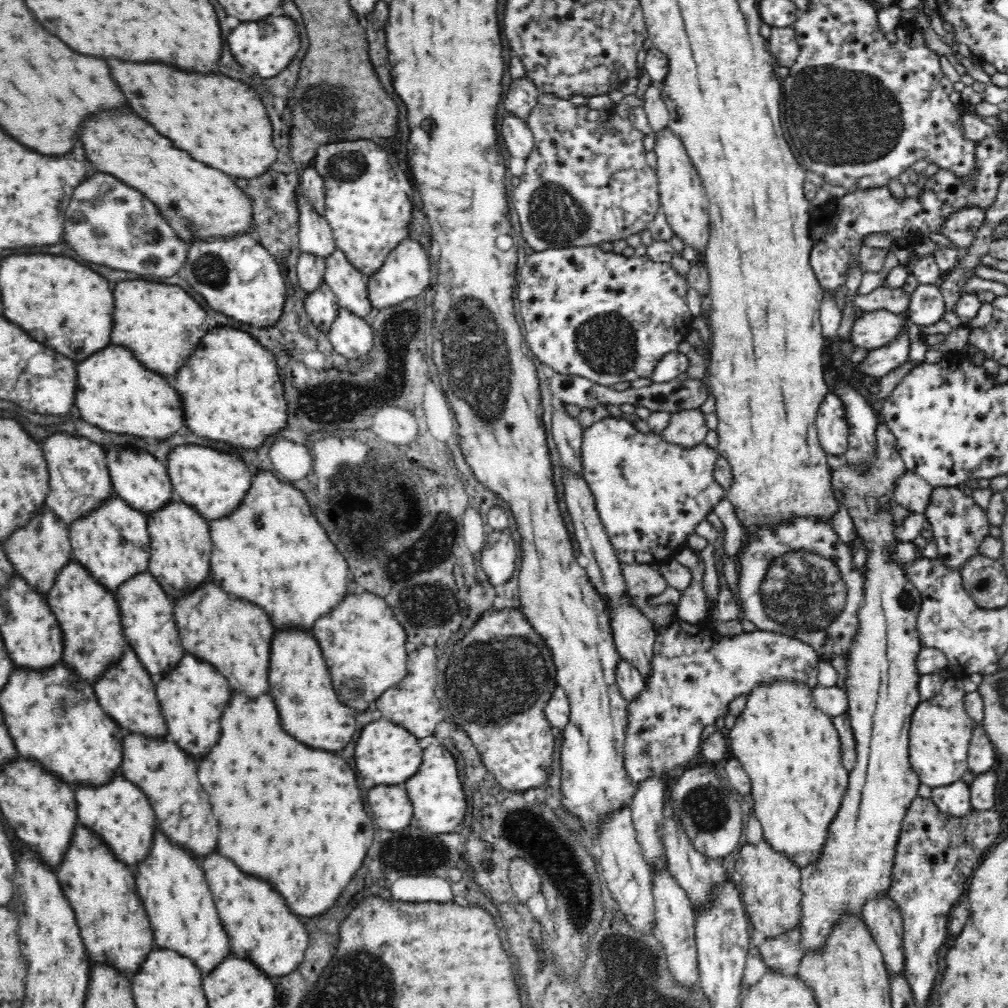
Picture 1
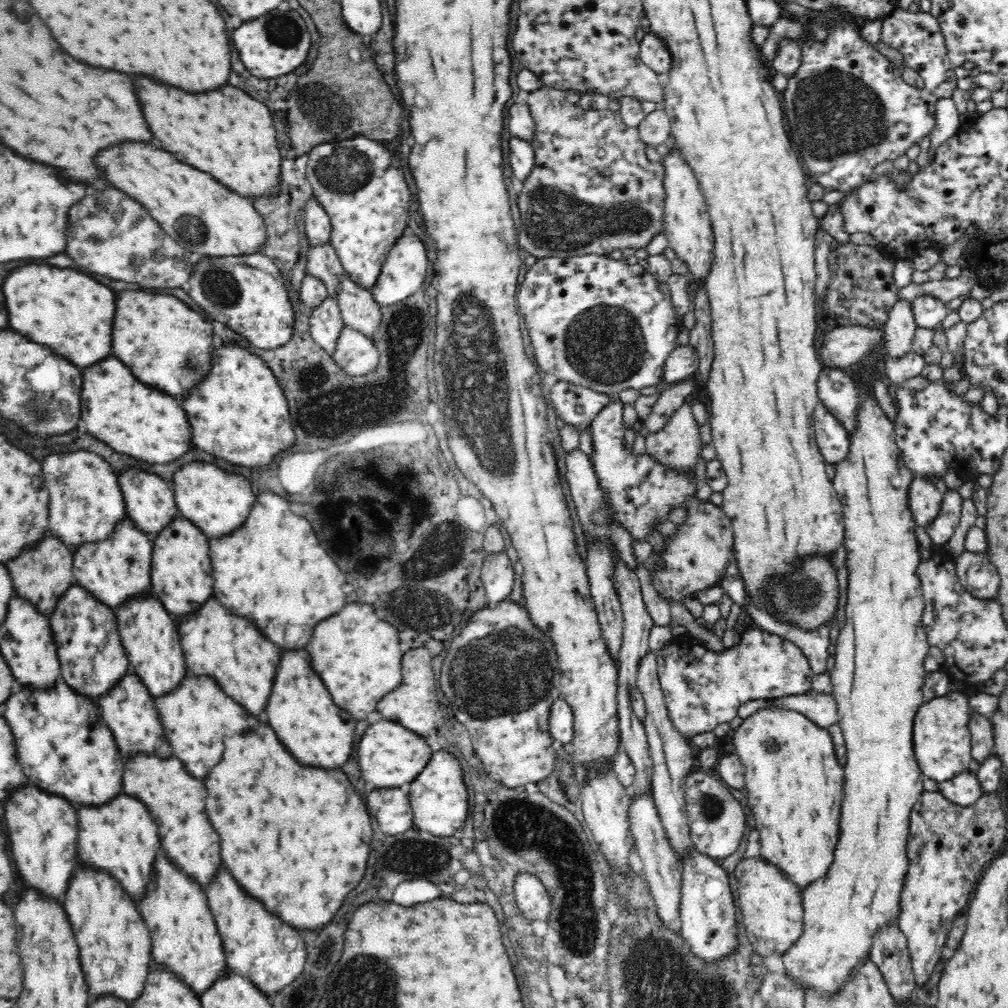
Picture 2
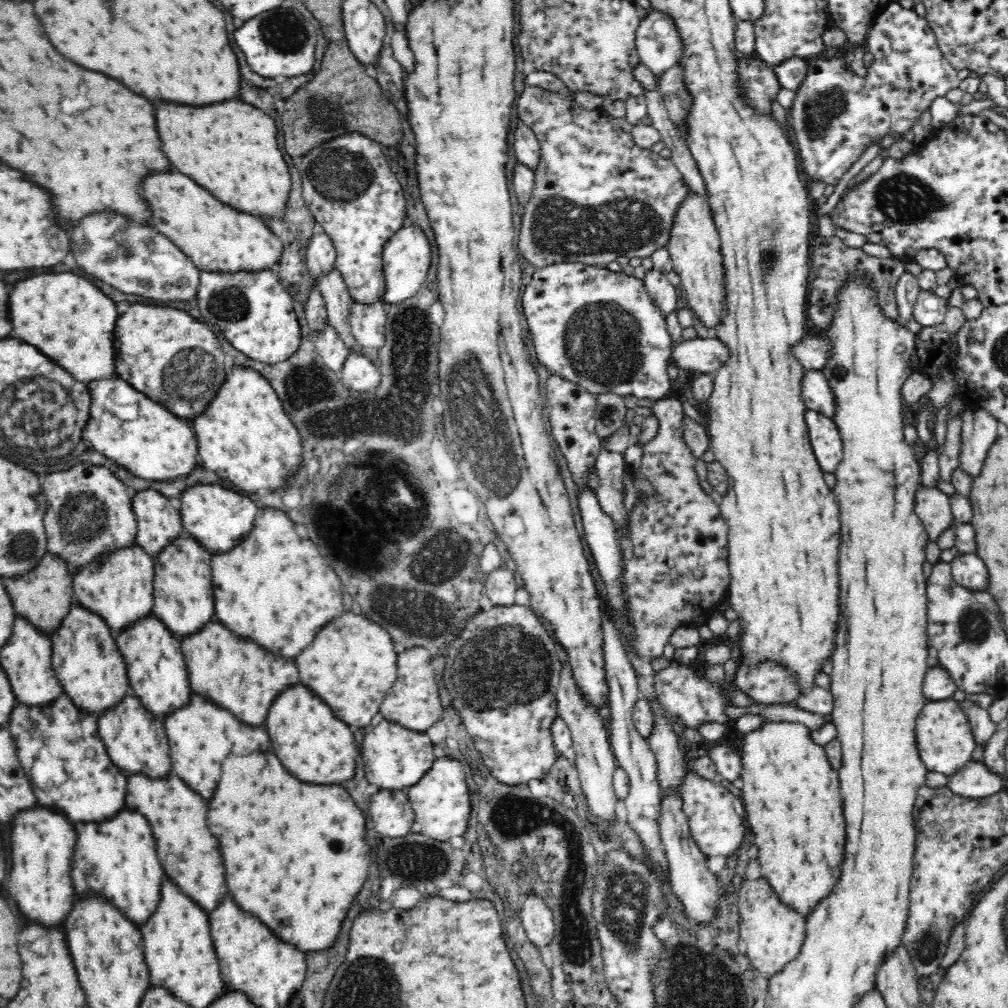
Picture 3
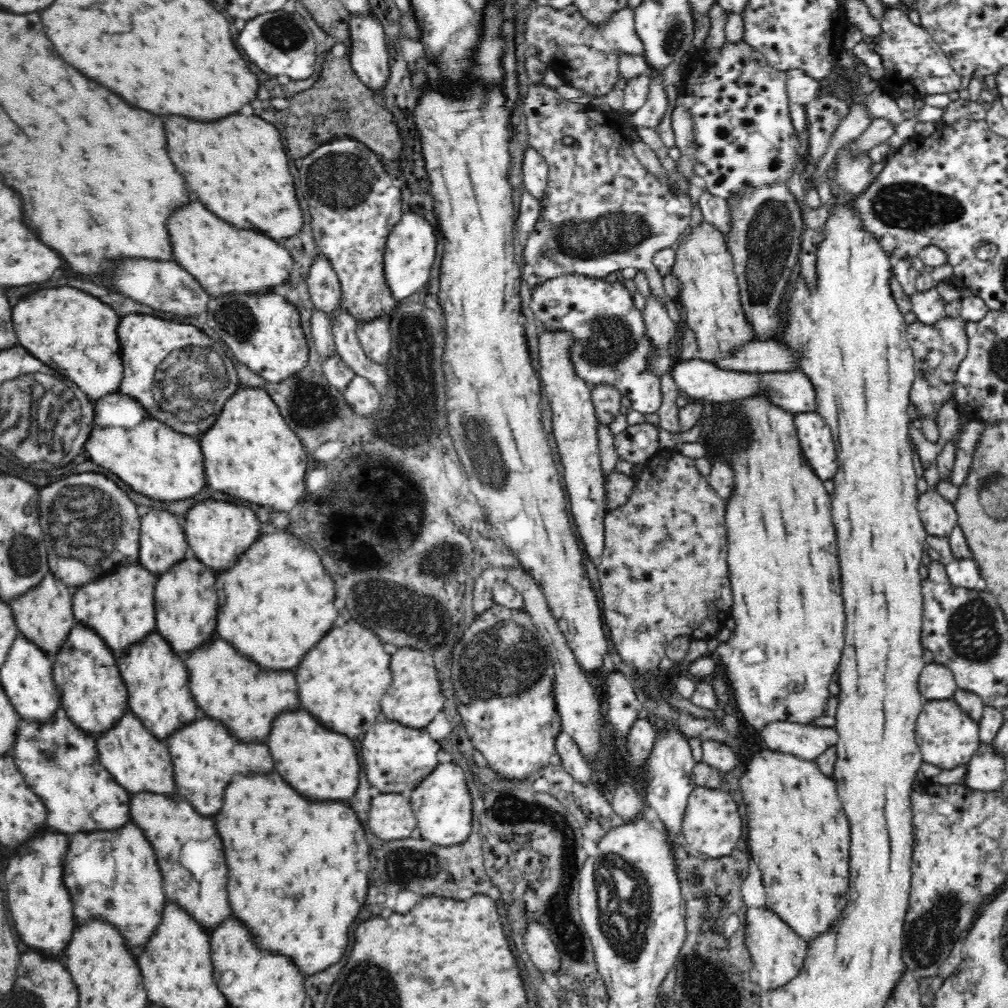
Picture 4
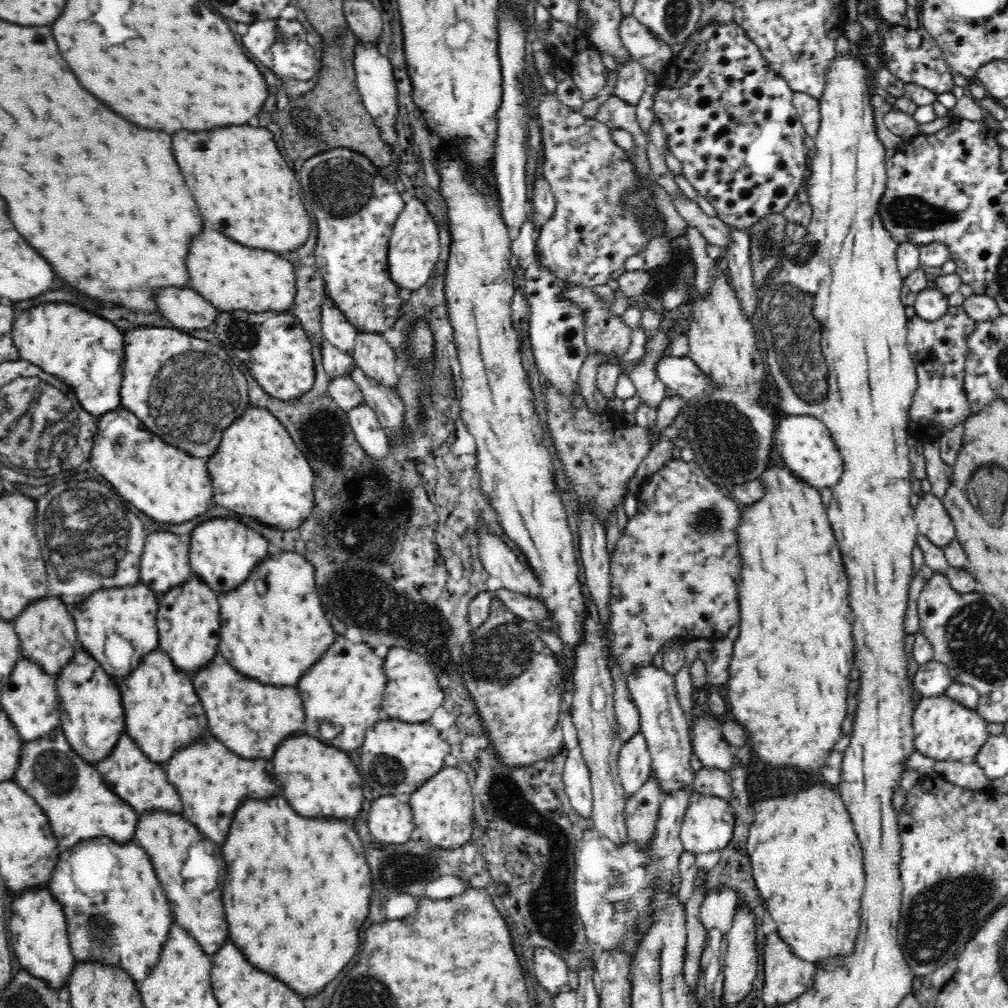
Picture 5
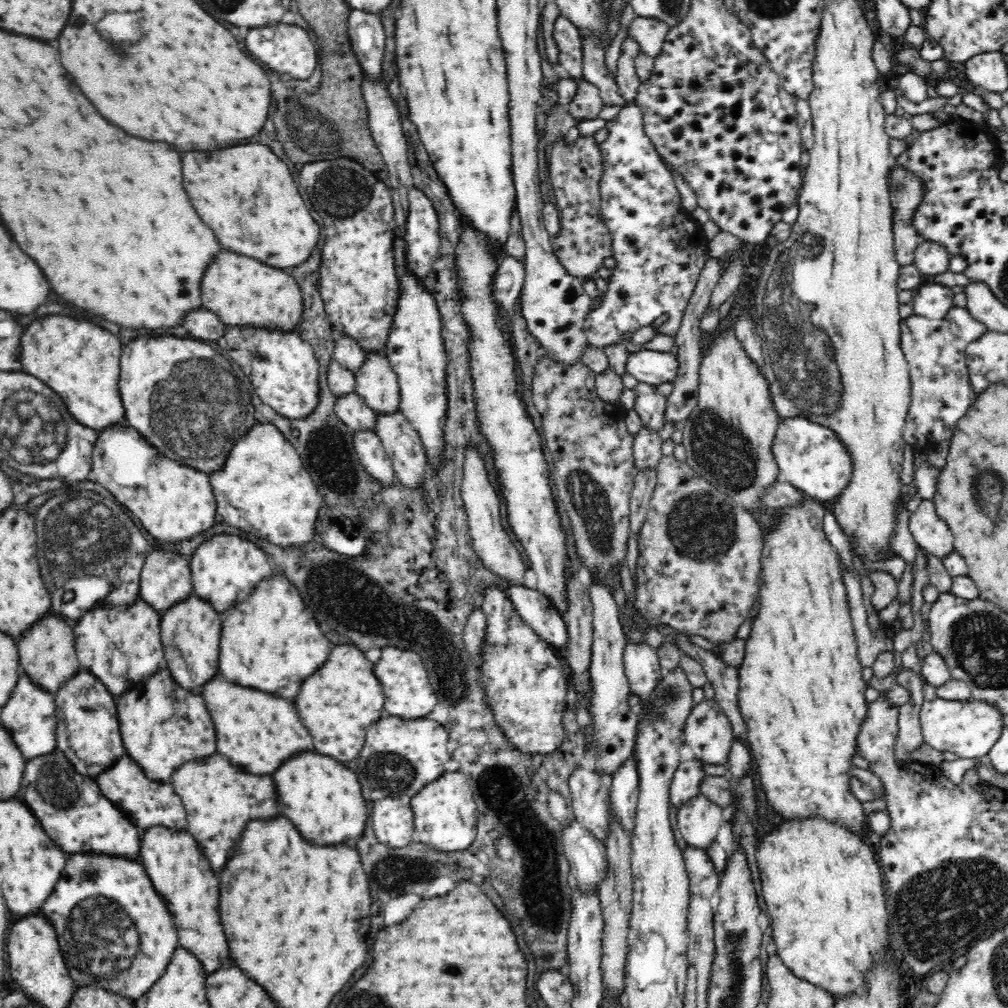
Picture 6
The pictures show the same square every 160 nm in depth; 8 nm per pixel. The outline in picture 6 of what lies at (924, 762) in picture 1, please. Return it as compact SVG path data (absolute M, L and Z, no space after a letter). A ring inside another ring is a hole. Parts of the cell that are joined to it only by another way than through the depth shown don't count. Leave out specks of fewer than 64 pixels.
M913 644L902 652L902 664L918 675L922 683L924 702L920 711L919 721L924 742L942 752L952 752L960 758L980 758L992 750L1005 727L1000 709L987 700L948 700L933 694L933 688L922 676L923 663L918 660L917 647Z

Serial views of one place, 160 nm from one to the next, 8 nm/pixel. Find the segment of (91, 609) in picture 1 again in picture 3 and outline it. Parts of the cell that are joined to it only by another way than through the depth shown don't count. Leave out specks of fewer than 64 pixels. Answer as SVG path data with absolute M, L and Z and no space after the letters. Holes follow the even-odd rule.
M74 602L67 617L50 637L53 644L52 668L62 685L63 694L72 699L76 709L100 716L130 694L124 657L102 617Z

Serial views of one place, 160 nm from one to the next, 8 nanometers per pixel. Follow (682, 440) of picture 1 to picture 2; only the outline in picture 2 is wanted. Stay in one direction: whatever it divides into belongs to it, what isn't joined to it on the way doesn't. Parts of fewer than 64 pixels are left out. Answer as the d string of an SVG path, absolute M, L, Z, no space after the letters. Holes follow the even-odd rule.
M684 402L670 417L666 426L645 438L646 455L662 463L667 472L683 472L692 476L702 448L700 426L696 423L690 404Z

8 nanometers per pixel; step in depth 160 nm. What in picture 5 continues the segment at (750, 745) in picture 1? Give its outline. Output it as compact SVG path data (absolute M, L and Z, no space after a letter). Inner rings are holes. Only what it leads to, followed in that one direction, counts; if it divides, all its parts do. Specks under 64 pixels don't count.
M828 784L814 785L813 787L796 788L795 792L783 792L778 796L770 796L765 798L754 798L751 801L751 809L754 812L754 822L749 828L749 836L747 840L747 852L750 856L753 878L756 887L763 898L765 909L769 912L770 918L776 923L778 935L780 939L786 943L789 952L793 956L800 958L814 965L814 970L818 970L825 965L830 959L848 958L856 954L856 943L860 934L861 923L861 898L866 888L866 871L864 864L864 849L860 845L860 838L856 833L852 818L848 813L848 809L838 792Z

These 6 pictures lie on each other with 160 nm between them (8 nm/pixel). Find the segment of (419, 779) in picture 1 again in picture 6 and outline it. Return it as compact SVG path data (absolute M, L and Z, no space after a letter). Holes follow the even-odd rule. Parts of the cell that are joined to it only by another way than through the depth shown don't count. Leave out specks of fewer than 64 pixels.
M448 771L436 782L424 786L410 802L415 819L414 842L424 842L442 852L466 850L476 838L477 806L466 777L460 771Z

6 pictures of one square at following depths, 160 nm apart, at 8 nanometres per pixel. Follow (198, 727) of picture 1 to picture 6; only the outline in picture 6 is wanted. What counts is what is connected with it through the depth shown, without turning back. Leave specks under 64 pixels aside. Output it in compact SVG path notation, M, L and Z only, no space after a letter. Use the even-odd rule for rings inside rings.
M214 754L212 758L204 762L184 763L171 778L172 788L181 798L187 812L188 828L186 829L199 846L204 850L204 856L210 860L212 868L220 872L228 858L232 858L236 850L236 838L240 838L244 826L252 818L274 818L278 814L278 796L276 796L276 786L270 776L252 776L246 772L240 772L236 766L232 766L224 756Z

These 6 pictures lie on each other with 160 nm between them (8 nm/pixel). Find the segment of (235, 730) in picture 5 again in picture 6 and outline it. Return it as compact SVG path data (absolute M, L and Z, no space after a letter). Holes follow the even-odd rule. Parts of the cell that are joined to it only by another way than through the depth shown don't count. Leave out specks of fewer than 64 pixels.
M222 674L202 686L202 698L206 700L208 712L216 726L218 752L234 766L248 770L248 774L274 774L290 756L304 750L314 750L312 738L298 718L296 706L292 702L274 698L272 694L260 690L236 686Z

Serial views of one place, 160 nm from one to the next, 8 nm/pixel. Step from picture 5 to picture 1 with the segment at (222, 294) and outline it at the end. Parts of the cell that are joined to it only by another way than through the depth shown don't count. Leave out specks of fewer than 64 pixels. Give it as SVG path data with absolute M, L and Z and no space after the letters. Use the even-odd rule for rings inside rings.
M102 112L88 120L80 132L88 160L98 173L106 173L132 187L156 205L160 214L170 225L174 234L185 242L229 239L253 230L253 208L250 199L231 177L220 170L204 166L190 158L190 154L172 146L172 142L160 136L152 126L126 112Z

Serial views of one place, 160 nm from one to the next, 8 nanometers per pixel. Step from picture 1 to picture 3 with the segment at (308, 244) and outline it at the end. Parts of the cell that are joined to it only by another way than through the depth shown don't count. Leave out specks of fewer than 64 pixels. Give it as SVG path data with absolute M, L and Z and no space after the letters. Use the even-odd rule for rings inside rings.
M334 268L327 275L319 278L317 288L325 300L327 308L328 325L336 331L338 337L350 354L368 357L375 366L380 365L380 358L377 353L366 350L352 335L349 314L351 309L351 298L348 294L348 287L340 275L340 271Z

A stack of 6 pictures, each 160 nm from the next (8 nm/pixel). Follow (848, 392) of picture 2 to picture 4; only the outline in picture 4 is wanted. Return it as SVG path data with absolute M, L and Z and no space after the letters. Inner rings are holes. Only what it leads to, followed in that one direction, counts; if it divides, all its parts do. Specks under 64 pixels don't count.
M686 360L674 362L670 374L681 394L688 402L709 405L710 403L734 404L736 401L750 400L750 398L766 398L769 402L796 415L815 410L814 386L808 376L802 372L740 372L720 369L712 363L702 360Z

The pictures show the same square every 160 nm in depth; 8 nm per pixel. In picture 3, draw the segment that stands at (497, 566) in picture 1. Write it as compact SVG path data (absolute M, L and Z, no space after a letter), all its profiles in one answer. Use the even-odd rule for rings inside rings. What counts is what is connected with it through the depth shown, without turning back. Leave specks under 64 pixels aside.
M502 566L492 571L484 580L482 588L490 602L498 606L512 606L518 590L516 575Z

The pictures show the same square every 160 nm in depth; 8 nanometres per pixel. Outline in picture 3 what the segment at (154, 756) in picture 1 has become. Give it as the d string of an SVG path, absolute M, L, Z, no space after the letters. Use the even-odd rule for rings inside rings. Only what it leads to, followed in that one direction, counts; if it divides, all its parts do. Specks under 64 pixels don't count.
M132 775L128 777L126 804L128 808L144 814L152 824L158 858L168 878L210 914L226 896L228 888L218 840L212 836L206 822L206 800L190 790L178 776L170 776L168 780L150 780L148 776Z

